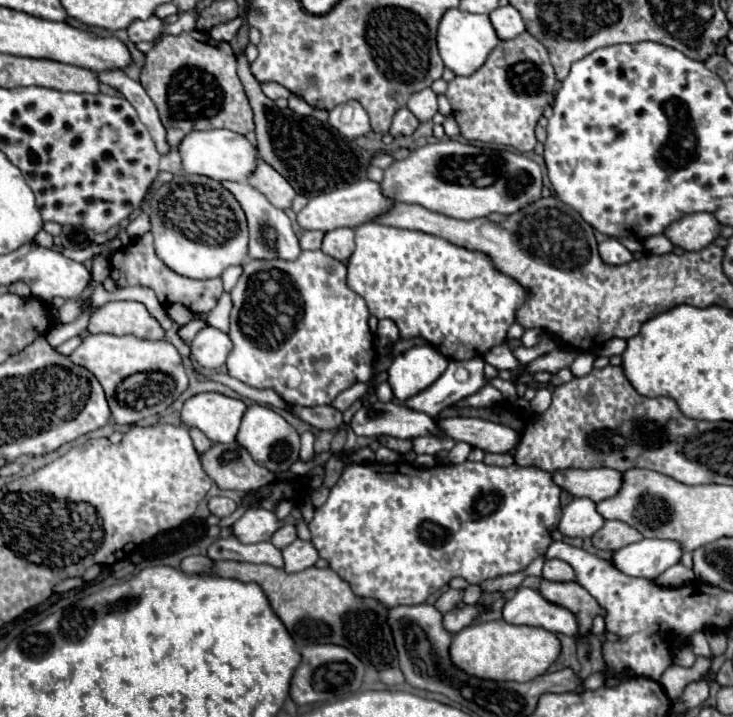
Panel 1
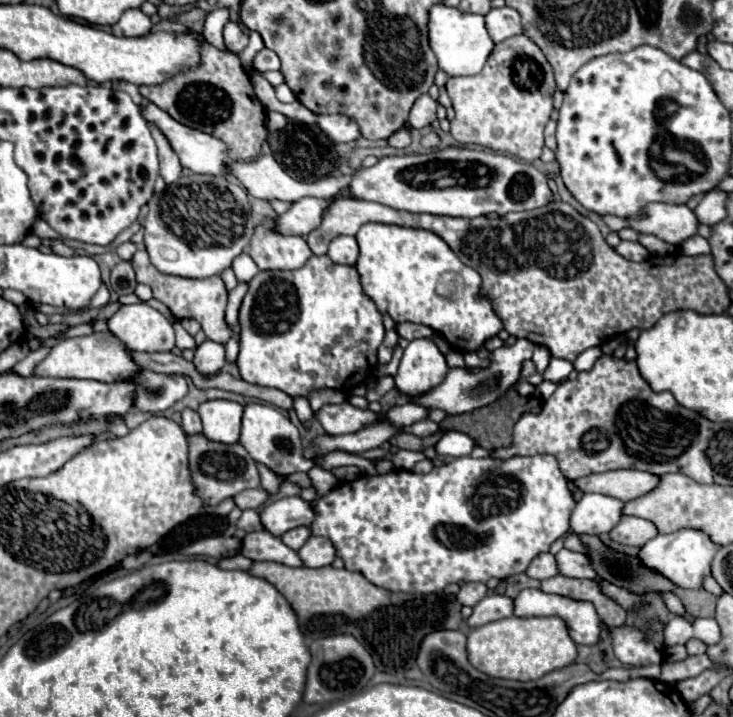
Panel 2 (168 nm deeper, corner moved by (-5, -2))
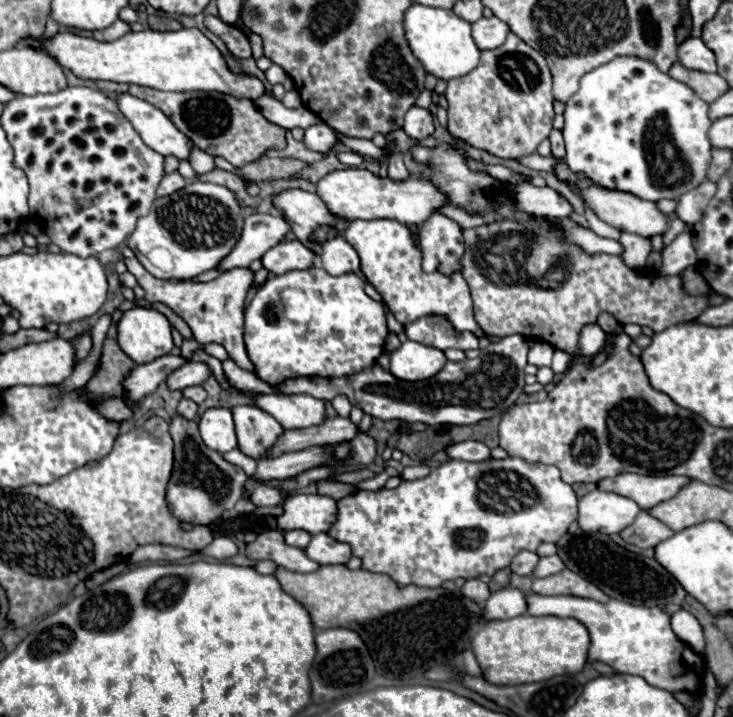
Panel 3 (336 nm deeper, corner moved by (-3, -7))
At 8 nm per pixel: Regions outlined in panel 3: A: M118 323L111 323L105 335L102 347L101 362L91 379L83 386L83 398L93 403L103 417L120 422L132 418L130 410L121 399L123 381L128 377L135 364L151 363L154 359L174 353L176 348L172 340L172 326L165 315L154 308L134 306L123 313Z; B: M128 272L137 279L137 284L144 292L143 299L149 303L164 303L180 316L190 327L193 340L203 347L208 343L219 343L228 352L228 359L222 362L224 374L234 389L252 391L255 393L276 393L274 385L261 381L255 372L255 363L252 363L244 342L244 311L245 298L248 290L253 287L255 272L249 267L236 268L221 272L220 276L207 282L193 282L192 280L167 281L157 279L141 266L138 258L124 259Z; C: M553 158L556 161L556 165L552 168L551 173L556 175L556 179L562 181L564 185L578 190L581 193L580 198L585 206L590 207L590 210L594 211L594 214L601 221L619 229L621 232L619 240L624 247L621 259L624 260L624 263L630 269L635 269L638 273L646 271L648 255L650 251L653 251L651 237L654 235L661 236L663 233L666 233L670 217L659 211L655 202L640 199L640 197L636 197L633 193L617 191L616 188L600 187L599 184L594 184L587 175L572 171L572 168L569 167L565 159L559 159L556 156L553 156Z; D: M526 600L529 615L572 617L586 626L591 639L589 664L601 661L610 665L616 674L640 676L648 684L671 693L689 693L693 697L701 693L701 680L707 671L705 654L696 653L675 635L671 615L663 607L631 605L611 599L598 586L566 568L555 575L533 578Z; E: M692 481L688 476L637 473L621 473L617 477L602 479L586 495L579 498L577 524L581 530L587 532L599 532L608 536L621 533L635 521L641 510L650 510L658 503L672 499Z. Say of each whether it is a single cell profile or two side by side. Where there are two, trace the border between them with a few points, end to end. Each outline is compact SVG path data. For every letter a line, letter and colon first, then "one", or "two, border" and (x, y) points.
A: two, border (117, 324), (117, 343), (135, 363)
B: two, border (229, 357), (237, 366), (253, 373)
C: two, border (621, 232), (635, 232), (650, 238)
D: two, border (531, 592), (544, 595), (572, 594), (593, 598), (599, 602), (610, 599)
E: two, border (595, 487), (627, 496), (641, 509)

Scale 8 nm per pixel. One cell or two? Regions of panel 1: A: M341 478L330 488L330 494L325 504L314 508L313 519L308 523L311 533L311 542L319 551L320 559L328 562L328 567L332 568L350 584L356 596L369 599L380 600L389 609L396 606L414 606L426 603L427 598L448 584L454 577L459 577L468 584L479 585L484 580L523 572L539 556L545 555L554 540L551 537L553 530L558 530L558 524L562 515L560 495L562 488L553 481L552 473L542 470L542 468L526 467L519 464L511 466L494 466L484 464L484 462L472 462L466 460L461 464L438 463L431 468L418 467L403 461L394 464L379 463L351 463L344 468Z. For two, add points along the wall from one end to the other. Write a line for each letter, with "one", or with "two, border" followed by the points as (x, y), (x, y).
A: one

